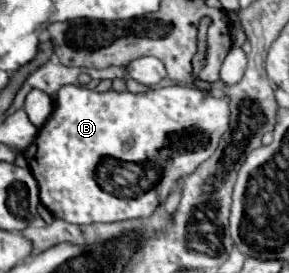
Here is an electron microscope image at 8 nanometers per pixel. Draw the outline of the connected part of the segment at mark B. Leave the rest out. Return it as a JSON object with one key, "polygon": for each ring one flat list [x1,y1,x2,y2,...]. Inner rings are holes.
{"polygon":[[63,86,57,92,49,120,39,130,35,142,23,152,33,176,39,182,41,202,55,218,71,224,119,222,131,218,149,218,165,202,175,182,191,174,205,162,229,128,229,98,213,96,191,86,151,88,141,94,133,92,95,92,83,86],[103,158,103,174,97,172]]}

